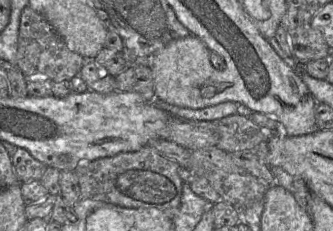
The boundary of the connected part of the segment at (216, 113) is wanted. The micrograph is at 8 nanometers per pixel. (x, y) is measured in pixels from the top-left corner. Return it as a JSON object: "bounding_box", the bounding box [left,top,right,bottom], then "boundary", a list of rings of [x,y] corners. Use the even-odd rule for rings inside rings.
{"bounding_box":[153,98,243,122],"boundary":[[[155,98],[153,100],[155,105],[169,115],[185,118],[194,121],[208,121],[213,122],[234,114],[238,114],[243,106],[231,101],[223,102],[217,105],[205,107],[202,109],[191,109],[185,107],[179,107],[176,105],[169,104],[163,100]]]}

